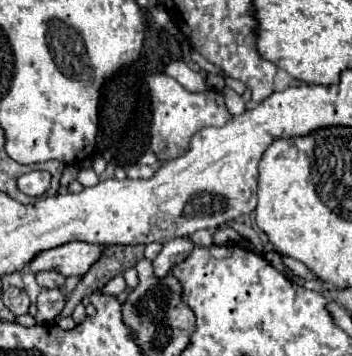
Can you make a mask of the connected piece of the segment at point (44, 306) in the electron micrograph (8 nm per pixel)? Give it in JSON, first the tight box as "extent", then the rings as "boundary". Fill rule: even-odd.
{"extent":[35,288,65,324],"boundary":[[[59,288],[41,290],[41,294],[37,298],[35,322],[37,324],[53,324],[55,318],[61,314],[63,306],[65,306],[65,296],[61,294]]]}

